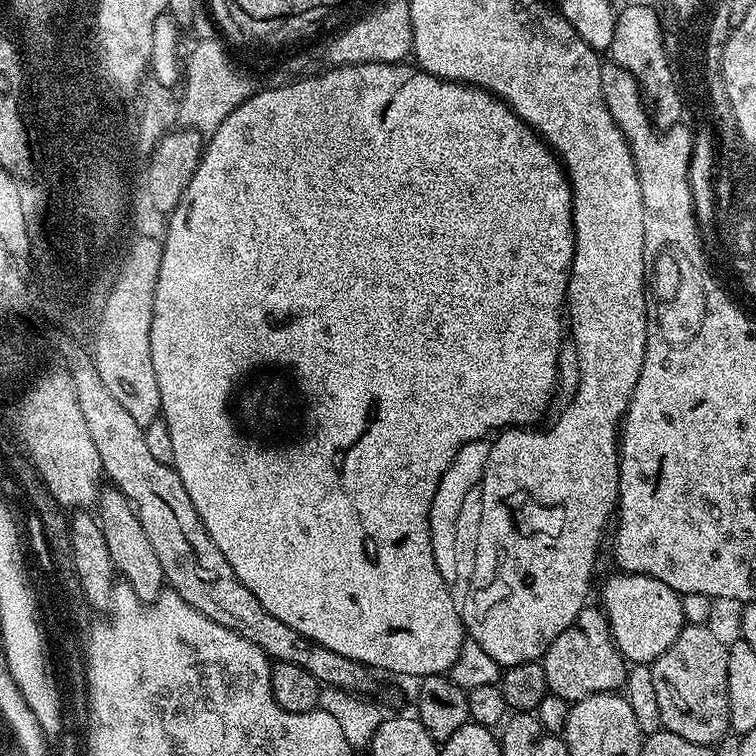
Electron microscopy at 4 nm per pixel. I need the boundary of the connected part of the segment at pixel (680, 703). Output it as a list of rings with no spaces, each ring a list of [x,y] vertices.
[[[685,624],[678,638],[674,638],[670,650],[666,650],[666,654],[659,656],[650,667],[654,691],[658,693],[658,710],[662,714],[663,731],[678,734],[678,738],[686,738],[686,742],[715,746],[730,732],[730,706],[726,690],[728,644],[720,641],[710,629],[708,624]]]

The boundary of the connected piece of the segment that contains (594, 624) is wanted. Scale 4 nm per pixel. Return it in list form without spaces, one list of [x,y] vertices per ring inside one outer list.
[[[585,606],[578,614],[578,618],[574,618],[574,622],[570,626],[566,626],[566,630],[562,630],[562,634],[558,634],[558,638],[554,638],[554,642],[550,642],[550,646],[542,657],[549,693],[569,702],[581,700],[590,694],[614,692],[623,689],[624,686],[626,675],[624,656],[614,642],[612,631],[608,625],[608,619],[604,617],[603,611],[599,607],[592,607]]]

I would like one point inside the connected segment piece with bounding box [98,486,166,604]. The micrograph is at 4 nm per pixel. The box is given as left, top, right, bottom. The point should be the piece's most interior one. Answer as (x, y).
(133, 559)

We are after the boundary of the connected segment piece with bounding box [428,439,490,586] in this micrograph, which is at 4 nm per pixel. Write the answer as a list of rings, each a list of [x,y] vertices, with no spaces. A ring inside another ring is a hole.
[[[487,439],[466,442],[466,446],[462,446],[458,454],[454,454],[450,466],[446,466],[438,482],[438,490],[434,490],[434,502],[430,502],[428,515],[430,546],[434,554],[434,562],[438,566],[438,574],[442,574],[442,578],[449,586],[455,585],[456,580],[456,519],[464,508],[464,499],[467,498],[468,491],[472,487],[473,491],[483,481],[489,447]]]

